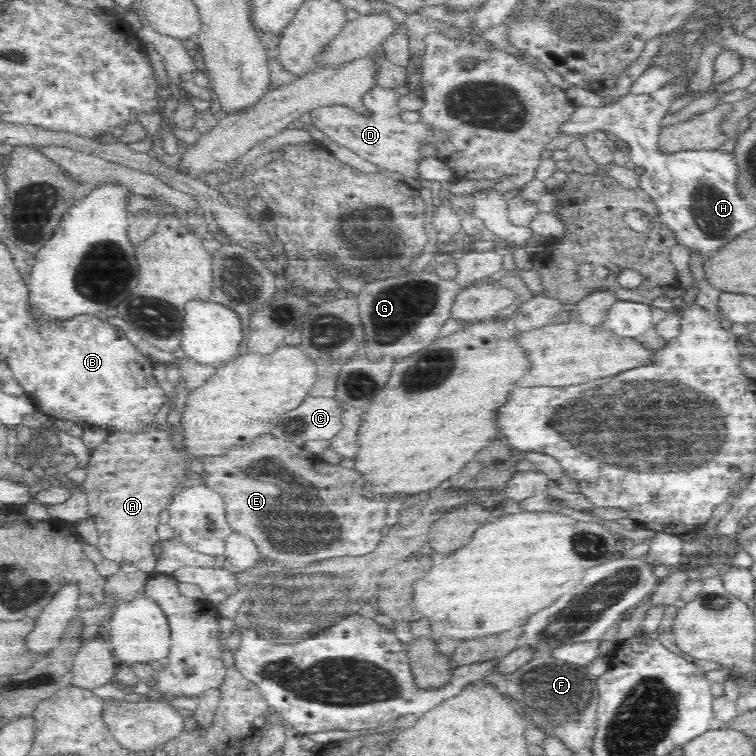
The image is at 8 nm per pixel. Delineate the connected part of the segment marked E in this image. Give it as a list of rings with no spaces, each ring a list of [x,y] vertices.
[[[270,434],[260,435],[247,445],[230,447],[227,454],[201,458],[206,472],[203,483],[224,499],[225,513],[232,532],[249,536],[263,557],[268,560],[278,559],[285,569],[296,568],[297,573],[305,565],[321,560],[336,559],[336,556],[362,556],[372,552],[382,540],[382,528],[386,526],[386,500],[382,496],[364,498],[354,494],[344,482],[346,469],[318,458],[318,470],[322,470],[320,484],[320,472],[312,472],[316,470],[314,464],[317,458],[303,446],[300,448]]]

